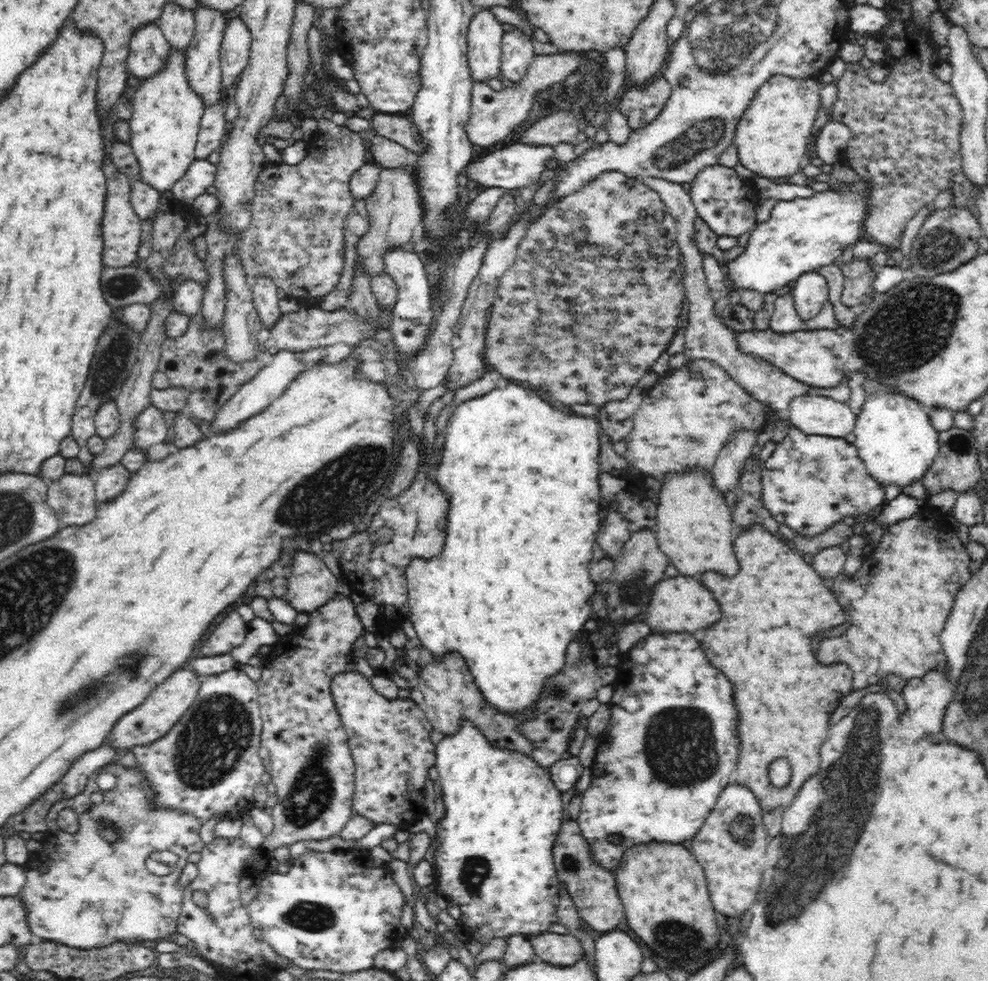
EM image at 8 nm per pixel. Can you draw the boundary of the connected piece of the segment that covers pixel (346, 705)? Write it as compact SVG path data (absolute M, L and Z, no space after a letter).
M344 671L338 674L335 674L332 677L330 686L331 695L333 696L333 701L335 702L335 707L339 712L340 720L346 729L347 741L349 748L351 749L351 755L353 761L355 762L355 796L353 798L353 809L356 810L360 817L370 820L375 826L381 824L391 824L398 827L400 830L408 829L412 823L416 822L422 816L428 816L424 808L425 800L425 782L428 780L428 769L431 766L435 765L436 755L435 755L435 746L434 743L428 742L428 724L424 722L424 711L422 712L421 707L418 707L409 697L406 699L394 698L389 699L385 696L382 696L379 692L376 692L376 689L372 686L369 678L362 675L357 671Z

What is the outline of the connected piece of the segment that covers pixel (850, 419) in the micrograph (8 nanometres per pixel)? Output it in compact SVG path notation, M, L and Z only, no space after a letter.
M808 394L795 396L784 416L804 435L836 438L852 433L857 419L843 402Z

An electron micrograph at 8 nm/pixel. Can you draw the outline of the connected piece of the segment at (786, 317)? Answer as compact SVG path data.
M781 291L779 298L774 301L774 312L772 312L769 328L778 334L805 330L805 321L798 317L794 296L790 291Z

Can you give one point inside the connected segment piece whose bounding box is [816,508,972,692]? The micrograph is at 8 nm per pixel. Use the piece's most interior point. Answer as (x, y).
(898, 602)

